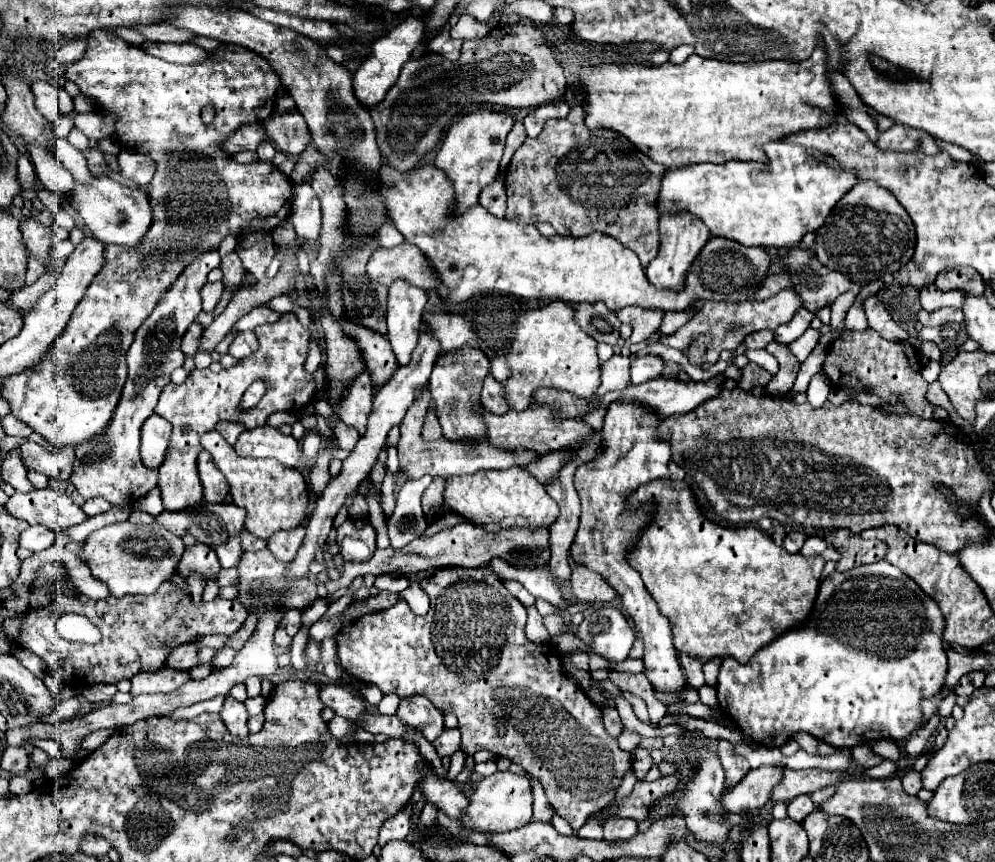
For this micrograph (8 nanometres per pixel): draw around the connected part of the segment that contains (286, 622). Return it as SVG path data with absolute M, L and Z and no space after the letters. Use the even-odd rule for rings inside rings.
M290 610L290 614L284 614L284 620L278 624L280 628L284 628L288 632L288 636L294 636L298 630L300 630L300 616L298 610Z

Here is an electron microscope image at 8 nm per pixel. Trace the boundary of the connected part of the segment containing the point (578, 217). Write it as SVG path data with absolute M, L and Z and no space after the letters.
M574 106L570 110L570 114L566 118L560 118L560 120L548 120L540 132L538 138L526 138L524 144L516 150L516 154L512 156L512 162L506 170L506 176L504 176L504 182L506 182L506 194L508 194L508 208L506 208L506 218L512 220L512 222L524 222L524 224L538 224L538 222L548 222L556 228L556 232L560 236L564 234L570 234L570 236L586 236L594 230L602 232L602 234L608 234L612 238L618 238L624 246L630 246L630 250L634 250L642 262L642 266L646 268L648 262L652 258L656 258L658 254L658 248L660 248L660 238L658 238L658 210L656 210L656 200L658 200L658 192L660 192L660 182L666 174L666 168L654 160L650 160L646 154L642 154L630 140L626 140L622 134L610 130L610 128L588 128L586 122L586 110L584 106Z

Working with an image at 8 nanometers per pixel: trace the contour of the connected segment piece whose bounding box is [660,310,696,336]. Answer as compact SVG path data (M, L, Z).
M684 310L684 312L664 312L664 320L662 320L662 326L660 326L660 332L664 334L664 336L668 336L668 334L674 334L674 330L678 330L680 326L684 326L690 318L692 318L692 314L694 314L696 310Z

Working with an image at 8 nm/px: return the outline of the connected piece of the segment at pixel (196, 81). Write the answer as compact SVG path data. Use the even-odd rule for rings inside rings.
M94 30L88 36L88 50L84 58L66 68L66 78L76 82L82 94L94 98L100 110L114 118L114 142L154 158L156 174L148 194L152 224L138 246L106 244L104 266L86 288L84 298L76 306L66 330L62 332L62 338L54 342L50 358L46 358L38 370L28 370L26 374L16 374L14 378L2 380L2 396L10 402L12 414L28 424L34 432L44 436L52 446L62 448L52 452L40 444L24 442L20 450L26 470L42 472L56 480L68 480L72 474L74 448L64 446L78 446L108 430L126 384L126 352L134 342L134 332L156 308L160 298L172 288L174 280L184 272L184 268L200 254L216 250L226 236L236 236L242 240L250 234L274 232L290 216L294 186L288 176L284 176L272 162L268 166L240 166L222 150L222 144L240 126L254 122L262 124L274 114L276 92L282 84L278 72L264 56L258 56L256 52L238 44L222 44L206 54L208 56L204 60L188 66L170 64L146 54L136 46L130 46L106 30ZM208 104L212 104L216 110L212 124L202 122L202 110Z

